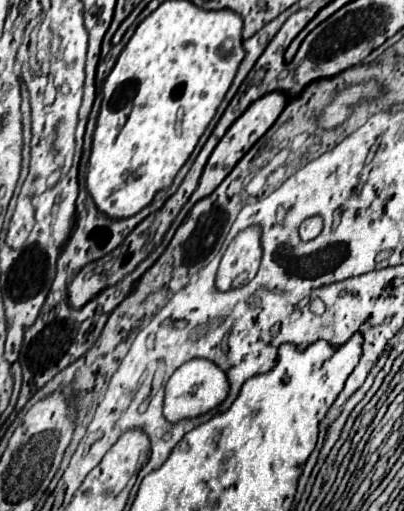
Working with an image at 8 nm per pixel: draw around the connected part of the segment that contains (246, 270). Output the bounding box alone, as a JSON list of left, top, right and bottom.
[215,226,261,292]

